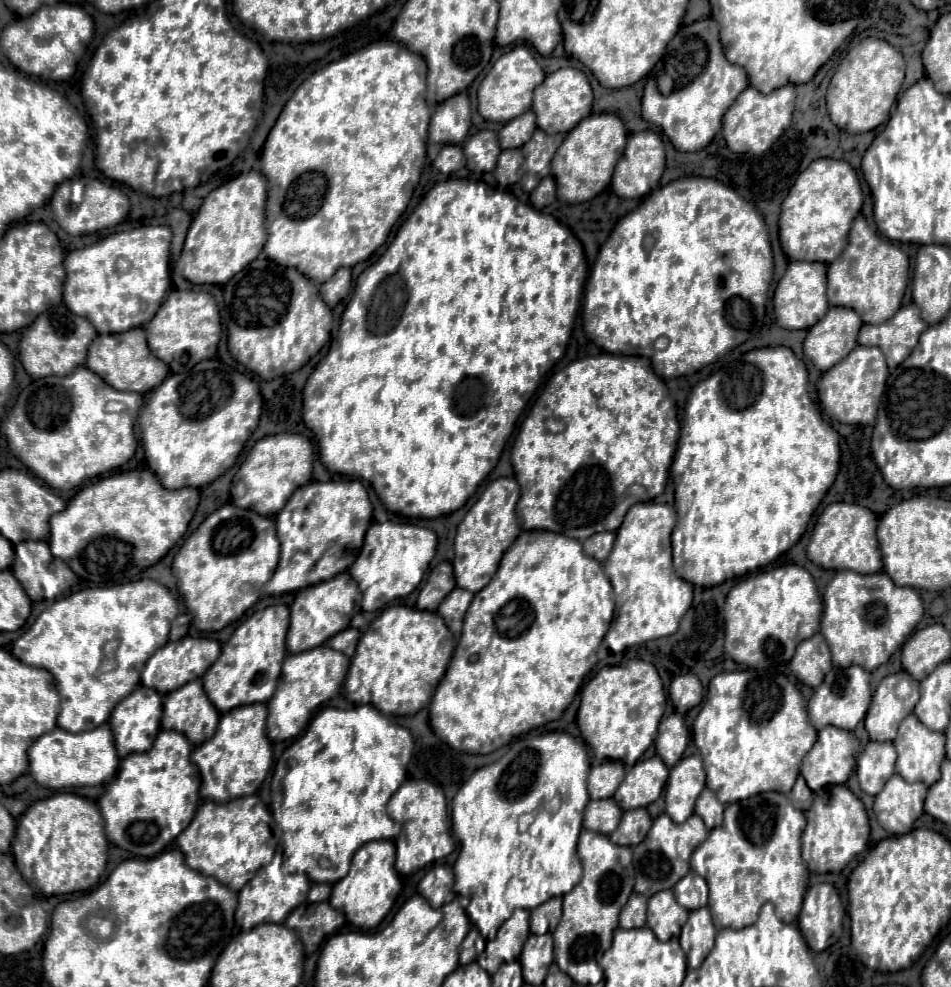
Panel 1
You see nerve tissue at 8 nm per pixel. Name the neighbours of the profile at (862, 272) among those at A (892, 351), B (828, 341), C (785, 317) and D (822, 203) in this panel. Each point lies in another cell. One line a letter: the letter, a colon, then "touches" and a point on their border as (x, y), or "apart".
A: touches (884, 321)
B: touches (850, 308)
C: touches (826, 286)
D: touches (847, 240)

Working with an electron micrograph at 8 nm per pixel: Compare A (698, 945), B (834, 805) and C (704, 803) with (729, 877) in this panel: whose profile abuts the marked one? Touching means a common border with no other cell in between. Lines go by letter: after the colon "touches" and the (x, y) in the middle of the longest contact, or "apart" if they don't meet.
A: touches (711, 918)
B: touches (801, 844)
C: touches (722, 820)

